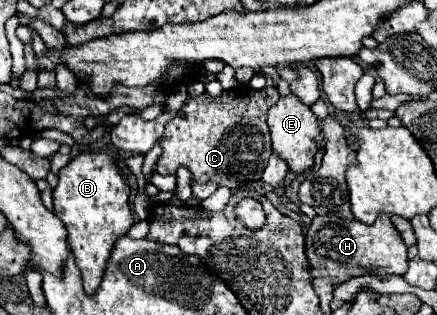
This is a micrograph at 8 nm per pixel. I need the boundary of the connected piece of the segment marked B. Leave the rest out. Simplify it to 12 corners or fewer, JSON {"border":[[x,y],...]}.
{"border":[[108,153],[58,175],[54,213],[88,295],[134,223]]}

